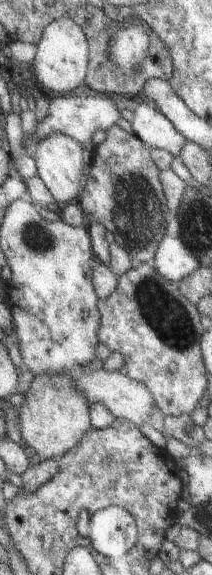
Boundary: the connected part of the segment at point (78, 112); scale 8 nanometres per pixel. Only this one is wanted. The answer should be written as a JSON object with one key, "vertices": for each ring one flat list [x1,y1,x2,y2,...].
{"vertices":[[52,95,47,103,47,113,43,115,43,119,36,119,35,130,29,136,41,141,51,133,60,133,83,144,90,141,95,131,107,131,109,127,114,127,119,121,119,112,111,99,101,95,85,95,85,97]]}

